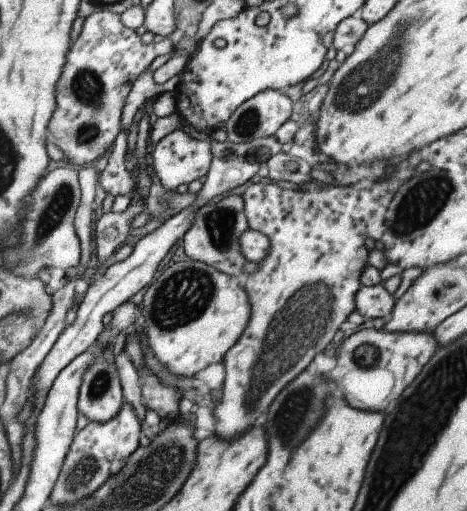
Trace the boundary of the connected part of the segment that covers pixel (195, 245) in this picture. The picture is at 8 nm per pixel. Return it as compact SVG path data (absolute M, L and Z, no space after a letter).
M227 194L212 198L207 205L196 208L190 227L182 236L182 247L189 259L199 261L226 275L244 277L240 271L246 261L239 252L239 235L248 228L241 195Z

